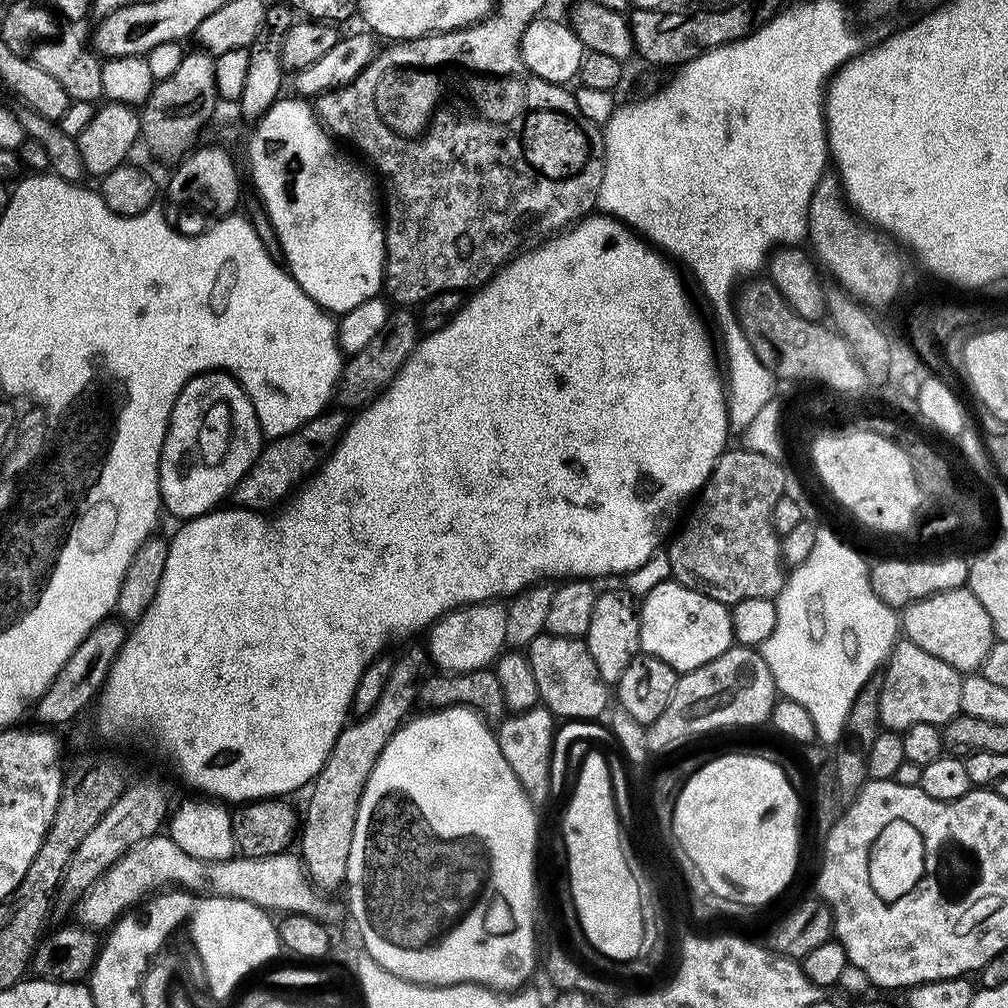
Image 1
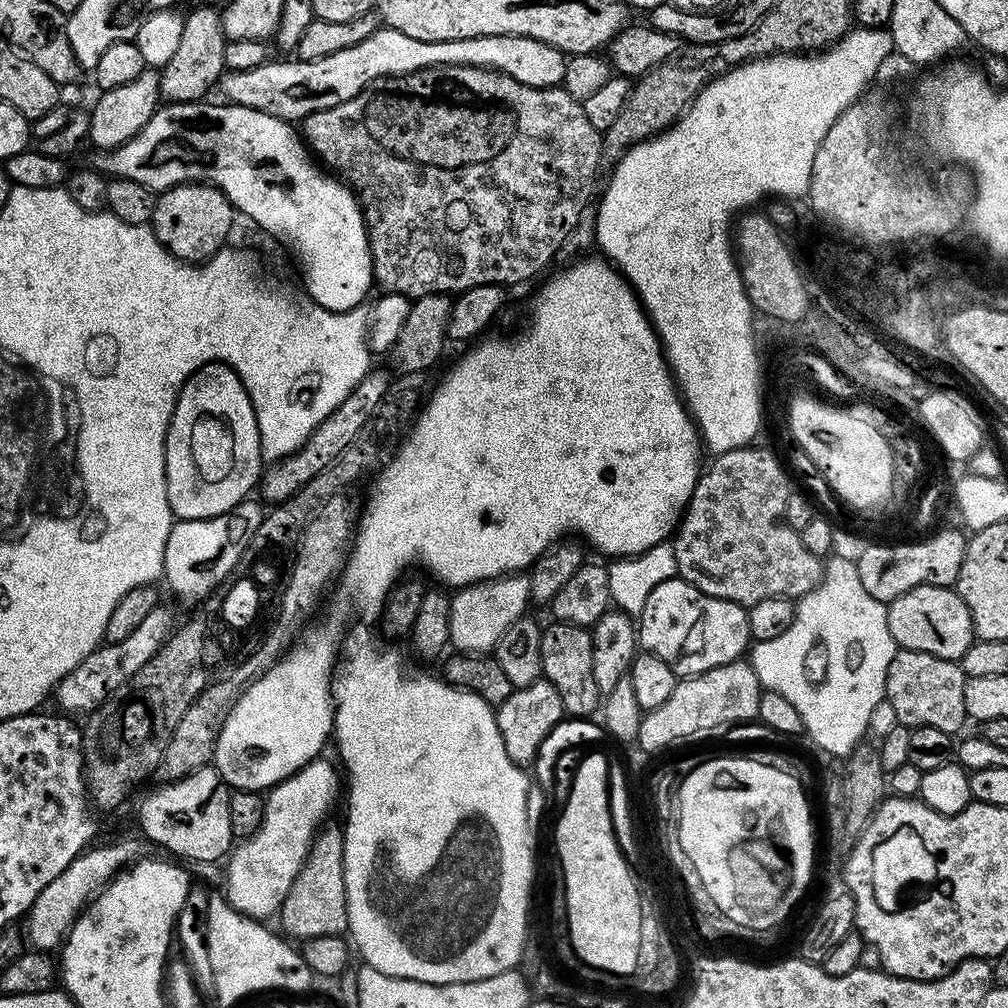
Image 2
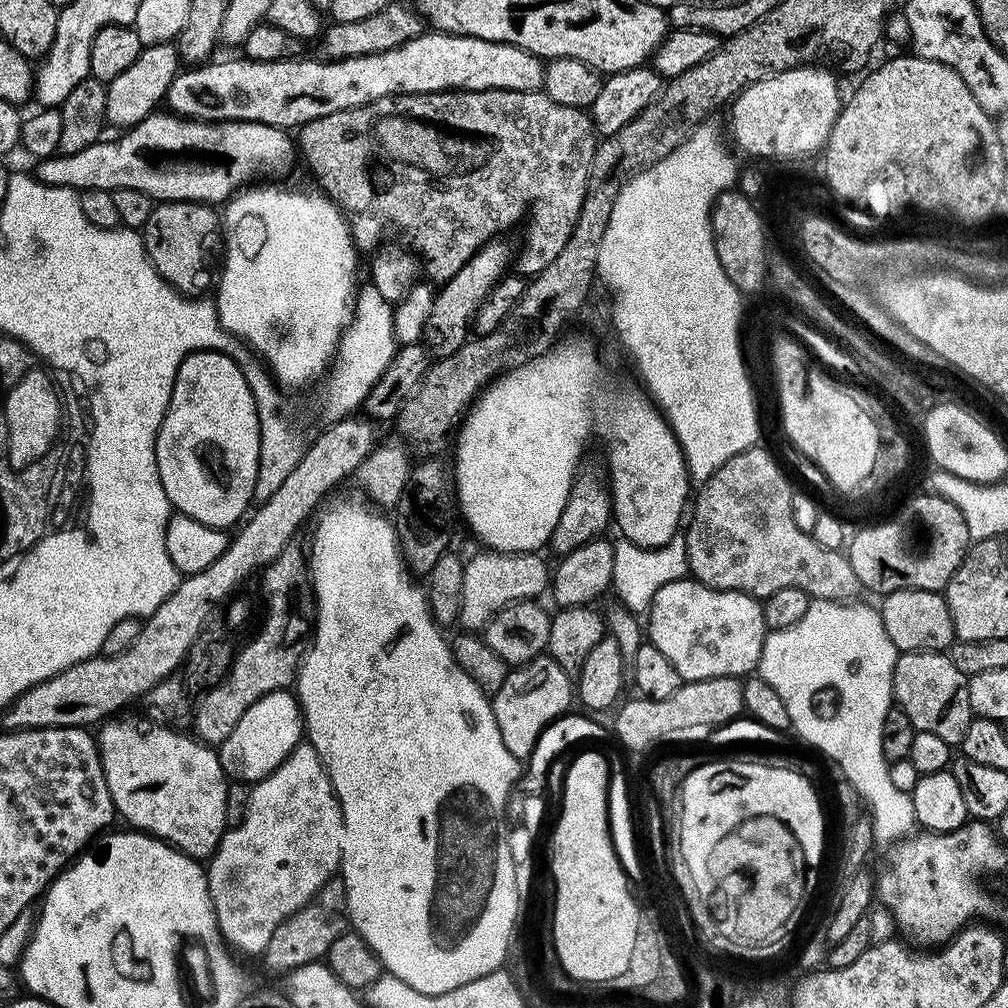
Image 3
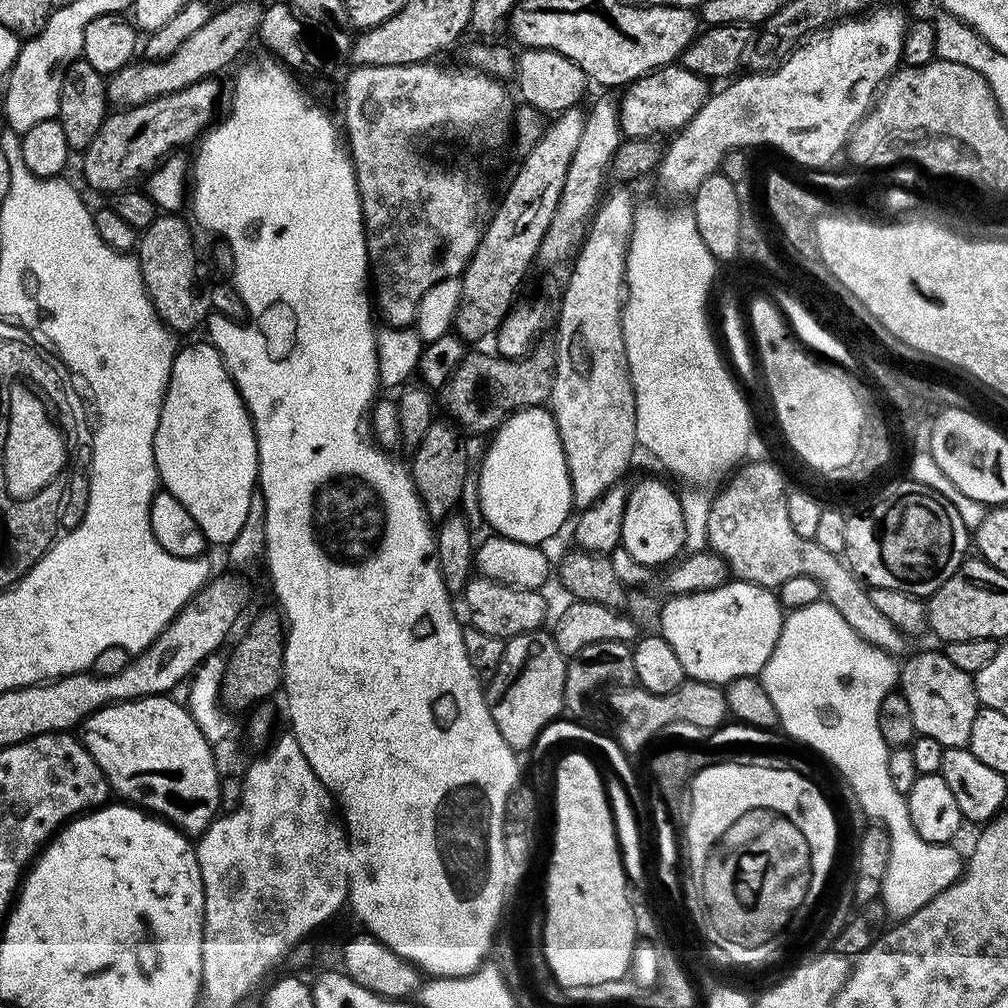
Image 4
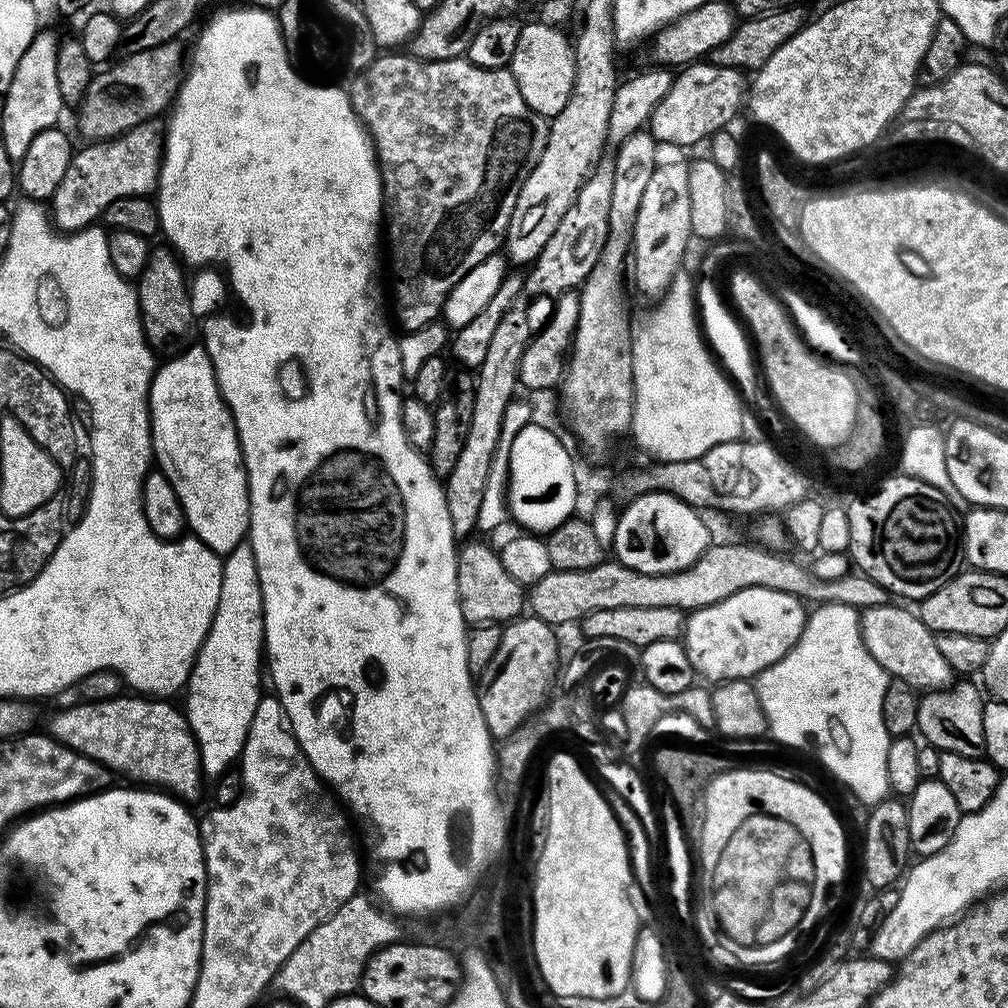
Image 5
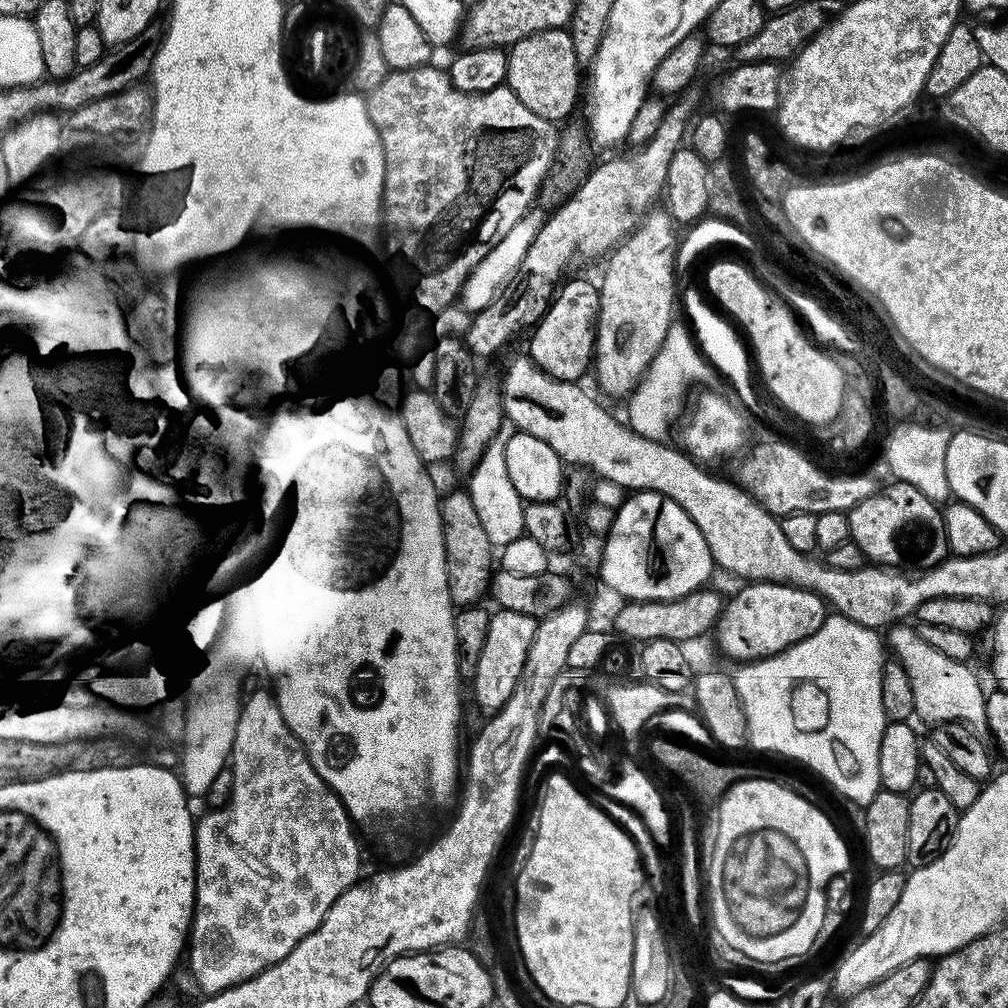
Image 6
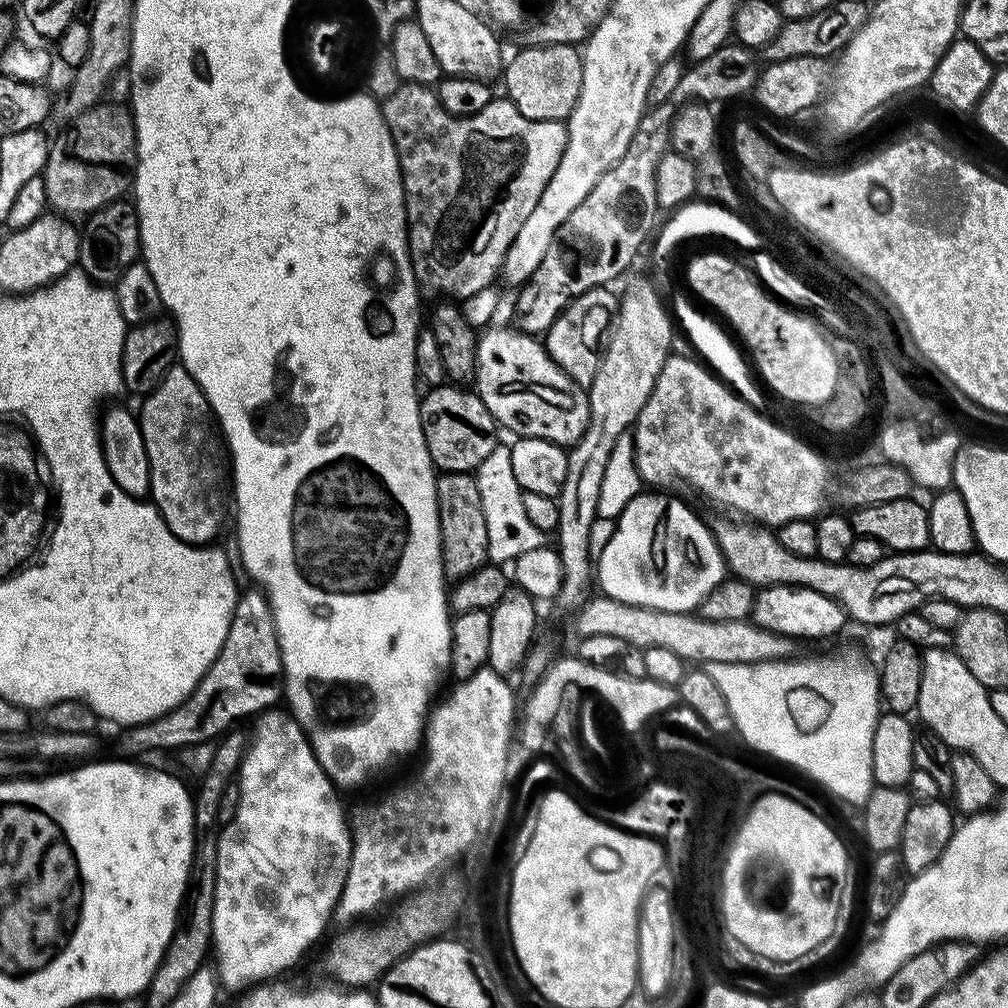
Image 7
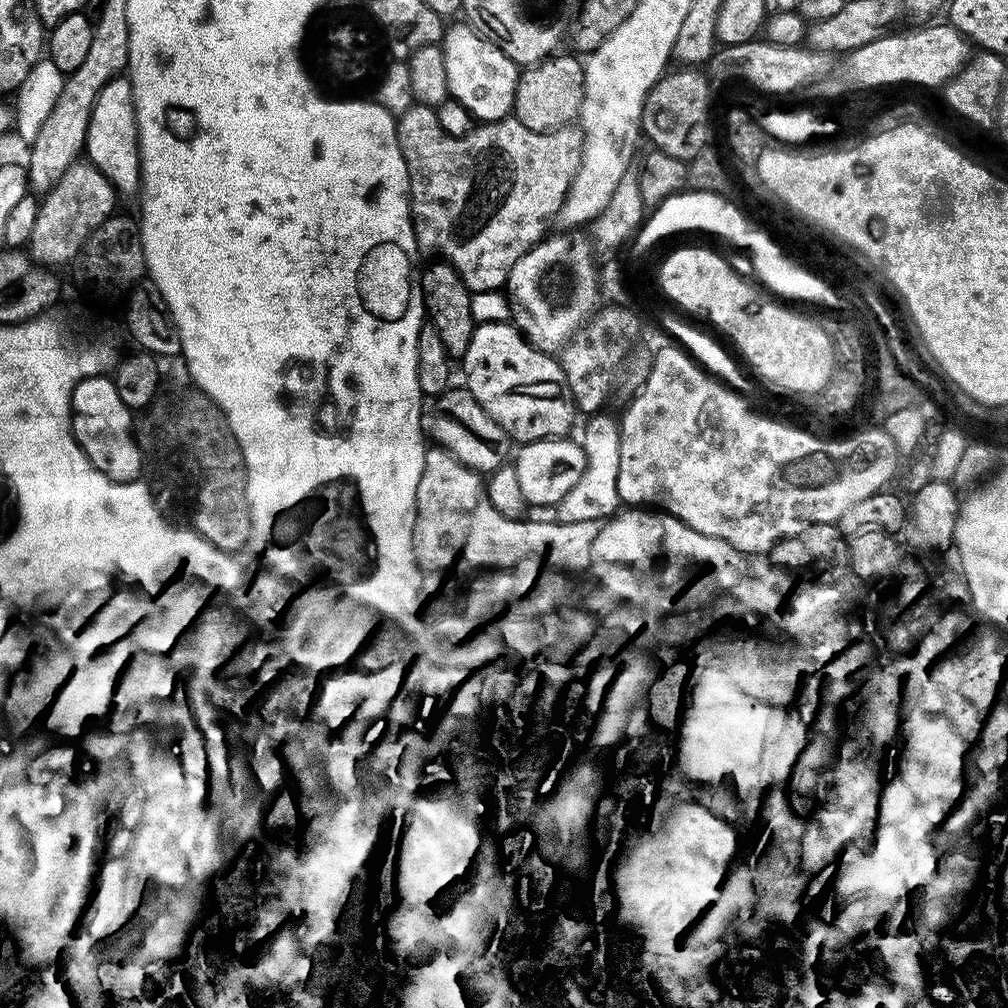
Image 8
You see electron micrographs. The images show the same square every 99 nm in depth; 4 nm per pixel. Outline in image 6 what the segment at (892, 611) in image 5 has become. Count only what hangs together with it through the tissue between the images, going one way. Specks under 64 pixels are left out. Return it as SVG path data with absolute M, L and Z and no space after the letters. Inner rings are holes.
M900 622L889 627L886 632L886 644L895 659L906 670L910 686L914 690L915 715L924 720L932 720L933 725L945 722L963 722L969 726L984 724L984 696L976 685L976 676L968 664L954 662L946 654L938 654L934 646L922 642L915 627L907 628L907 623Z

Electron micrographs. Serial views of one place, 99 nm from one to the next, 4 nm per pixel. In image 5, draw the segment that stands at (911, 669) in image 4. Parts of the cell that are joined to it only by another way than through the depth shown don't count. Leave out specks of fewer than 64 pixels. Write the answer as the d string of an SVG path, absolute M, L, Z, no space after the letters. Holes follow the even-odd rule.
M972 682L953 683L947 690L928 690L919 697L918 718L916 726L919 735L924 735L924 740L929 745L939 749L940 752L953 752L962 754L966 758L981 758L984 756L984 735L982 734L982 710L984 709L985 697L980 696L981 689Z

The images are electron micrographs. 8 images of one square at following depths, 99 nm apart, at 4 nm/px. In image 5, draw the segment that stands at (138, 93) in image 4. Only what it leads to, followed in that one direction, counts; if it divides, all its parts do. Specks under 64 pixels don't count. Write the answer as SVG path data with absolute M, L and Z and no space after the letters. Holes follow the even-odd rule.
M174 39L162 46L154 46L154 50L142 50L138 54L127 54L123 57L124 60L117 59L111 66L97 71L93 75L83 100L78 105L80 132L82 135L88 136L84 138L92 142L110 140L113 136L127 132L134 126L157 119L161 115L159 112L167 113L170 105L176 99L176 92L180 88L180 81L186 71L186 48L183 48L180 43L179 39Z

